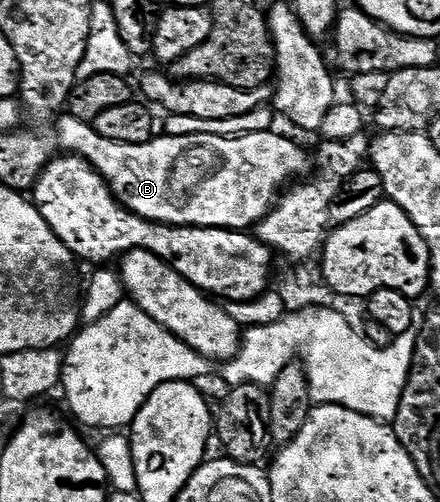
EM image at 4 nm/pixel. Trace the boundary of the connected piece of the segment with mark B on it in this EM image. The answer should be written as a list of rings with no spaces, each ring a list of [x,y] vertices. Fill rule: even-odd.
[[[71,115],[61,116],[56,123],[56,141],[64,148],[61,150],[65,154],[90,162],[100,178],[108,182],[113,197],[120,204],[125,205],[134,215],[147,221],[156,221],[159,225],[189,225],[192,229],[251,230],[273,208],[281,190],[293,179],[303,178],[303,173],[308,169],[308,157],[304,154],[303,147],[295,145],[290,138],[274,133],[275,131],[248,133],[237,137],[210,134],[188,134],[185,137],[156,135],[151,141],[141,145],[127,145],[102,139],[102,135],[94,131],[91,123],[74,119]]]

